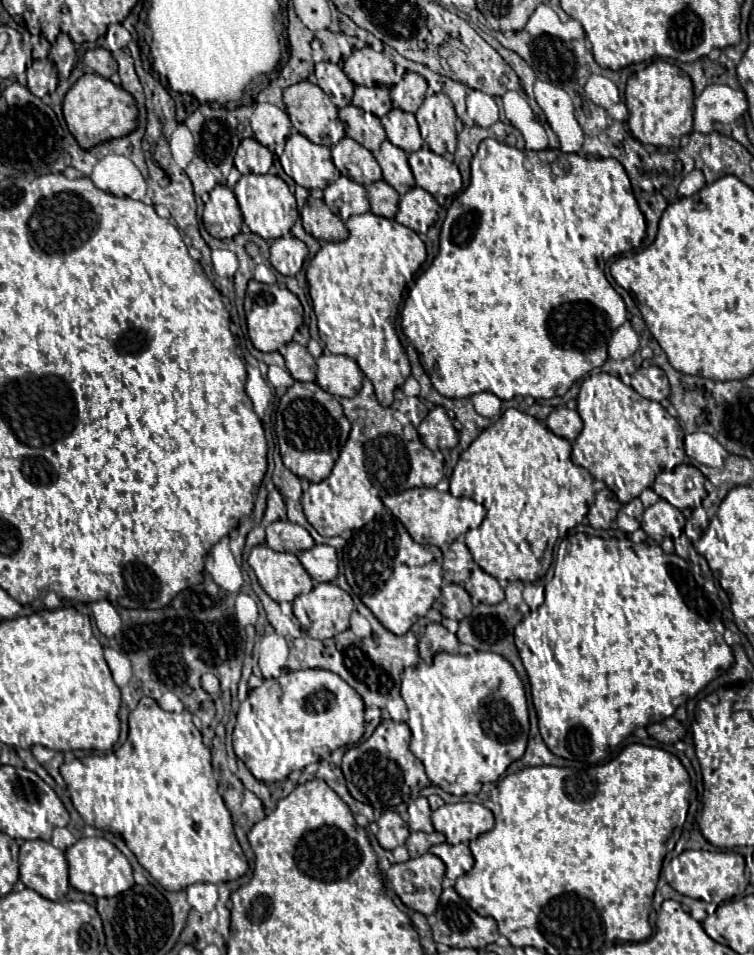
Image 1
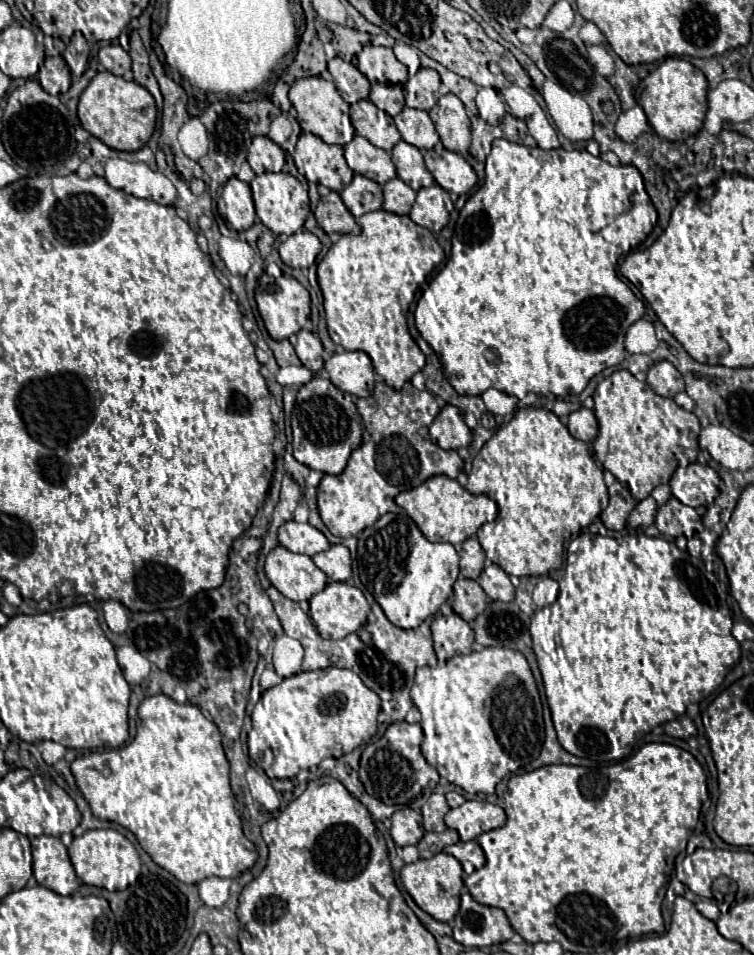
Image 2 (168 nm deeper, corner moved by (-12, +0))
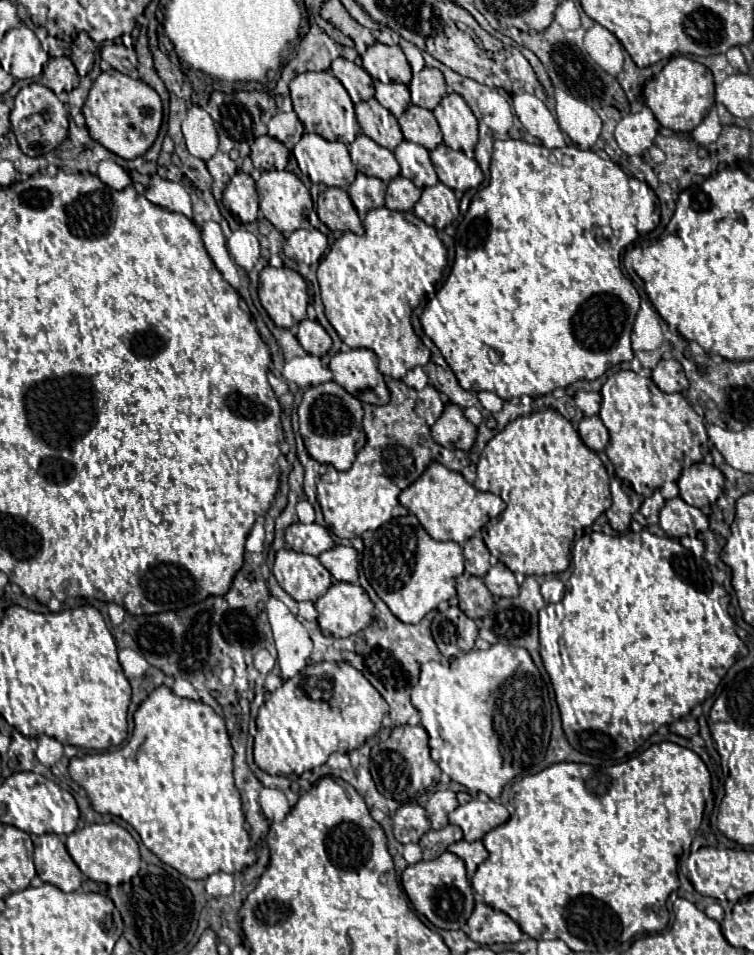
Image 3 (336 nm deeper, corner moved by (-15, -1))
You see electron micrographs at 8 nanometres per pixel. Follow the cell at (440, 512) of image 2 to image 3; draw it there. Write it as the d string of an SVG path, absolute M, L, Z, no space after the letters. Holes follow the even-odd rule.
M433 462L417 482L405 488L399 494L399 502L419 518L421 526L427 530L427 534L431 534L431 538L441 542L453 540L457 544L467 542L491 520L491 516L498 518L506 507L499 496L479 492L475 486L467 484L459 472L447 470L439 462Z

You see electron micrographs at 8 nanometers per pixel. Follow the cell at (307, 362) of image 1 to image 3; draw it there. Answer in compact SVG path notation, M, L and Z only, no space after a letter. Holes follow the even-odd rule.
M307 318L299 322L297 340L307 354L315 354L317 358L325 356L331 348L331 336L325 332L325 328L319 322L313 322Z

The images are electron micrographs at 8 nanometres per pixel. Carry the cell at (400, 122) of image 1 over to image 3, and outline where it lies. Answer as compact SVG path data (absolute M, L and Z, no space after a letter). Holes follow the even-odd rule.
M409 106L401 116L399 116L399 126L405 136L405 140L415 142L425 146L427 150L433 150L443 142L439 124L433 116L431 110L419 108L419 106Z

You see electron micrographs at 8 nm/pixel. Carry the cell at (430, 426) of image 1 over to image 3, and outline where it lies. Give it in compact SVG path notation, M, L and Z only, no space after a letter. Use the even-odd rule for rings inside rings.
M447 404L441 418L431 426L431 436L443 448L469 450L477 438L477 428L463 416L463 408Z

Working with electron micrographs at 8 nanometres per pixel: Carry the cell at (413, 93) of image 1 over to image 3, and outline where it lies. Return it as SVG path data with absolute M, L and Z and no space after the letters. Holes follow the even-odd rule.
M423 68L413 76L411 84L411 103L427 110L433 110L445 96L445 78L437 68Z

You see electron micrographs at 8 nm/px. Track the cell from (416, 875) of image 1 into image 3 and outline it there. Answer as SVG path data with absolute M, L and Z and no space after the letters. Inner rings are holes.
M443 852L439 858L429 862L421 860L413 866L407 866L401 874L401 885L415 910L425 914L427 920L437 928L459 930L473 912L475 902L471 884L465 876L465 862L451 852Z

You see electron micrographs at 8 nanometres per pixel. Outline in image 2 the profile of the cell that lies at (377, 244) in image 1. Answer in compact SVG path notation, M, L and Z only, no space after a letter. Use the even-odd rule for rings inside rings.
M384 209L372 211L356 219L362 227L360 235L342 235L330 251L317 263L317 280L324 295L324 311L328 333L336 345L342 345L346 351L364 351L370 355L376 373L394 389L402 389L414 373L424 367L424 353L410 337L406 325L406 313L414 299L416 289L426 281L428 273L444 259L442 247L434 237L418 227L408 215L388 213Z

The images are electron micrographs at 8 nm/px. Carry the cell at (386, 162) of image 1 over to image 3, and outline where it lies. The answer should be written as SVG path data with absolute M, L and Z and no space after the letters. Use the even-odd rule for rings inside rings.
M403 140L395 148L395 158L401 166L401 176L409 178L419 190L427 186L435 186L439 182L435 168L429 160L429 152L423 146Z

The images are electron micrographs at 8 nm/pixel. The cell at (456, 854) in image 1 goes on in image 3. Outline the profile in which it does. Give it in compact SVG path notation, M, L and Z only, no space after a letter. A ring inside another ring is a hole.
M467 840L455 842L455 844L449 846L449 852L457 854L457 856L465 862L467 878L469 878L469 880L473 878L477 866L489 856L489 852L487 852L487 848L483 846L481 840L477 840L477 842L467 842Z

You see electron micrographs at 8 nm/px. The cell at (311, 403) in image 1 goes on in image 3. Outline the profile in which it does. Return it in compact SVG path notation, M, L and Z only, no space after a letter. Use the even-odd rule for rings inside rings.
M331 380L307 388L303 392L303 400L299 404L297 414L301 424L301 436L311 458L315 458L321 464L331 464L337 470L349 470L357 456L357 440L361 436L361 418L363 418L361 402Z

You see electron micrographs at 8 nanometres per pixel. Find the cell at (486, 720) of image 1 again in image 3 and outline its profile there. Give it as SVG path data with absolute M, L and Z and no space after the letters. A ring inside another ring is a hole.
M491 646L489 650L459 652L448 659L449 666L443 666L441 662L427 662L421 666L419 682L411 692L411 702L419 710L421 724L429 734L429 750L435 764L469 792L485 792L495 800L509 780L545 758L551 736L547 686L527 650L519 650L517 646Z

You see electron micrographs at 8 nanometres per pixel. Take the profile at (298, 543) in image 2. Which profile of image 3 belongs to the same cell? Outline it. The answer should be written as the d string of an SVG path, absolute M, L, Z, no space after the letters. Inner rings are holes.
M295 522L285 530L285 544L287 548L301 552L301 554L311 554L319 556L325 550L331 550L335 546L329 530L319 524L301 524Z

